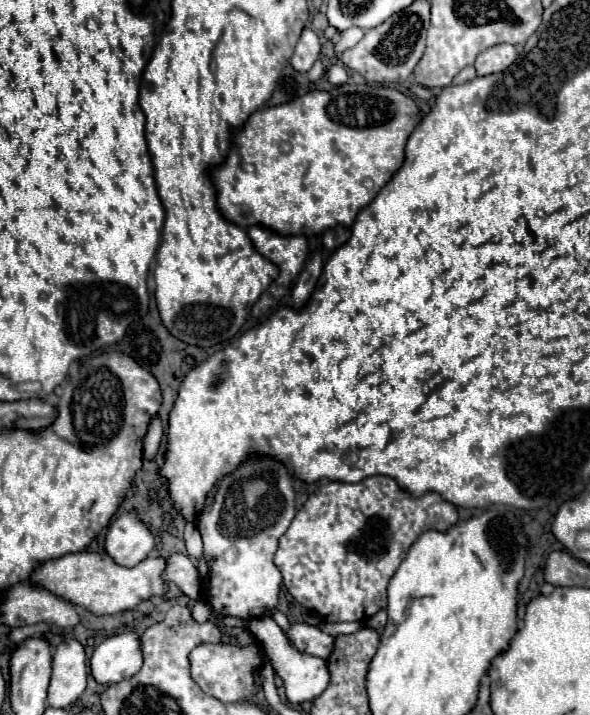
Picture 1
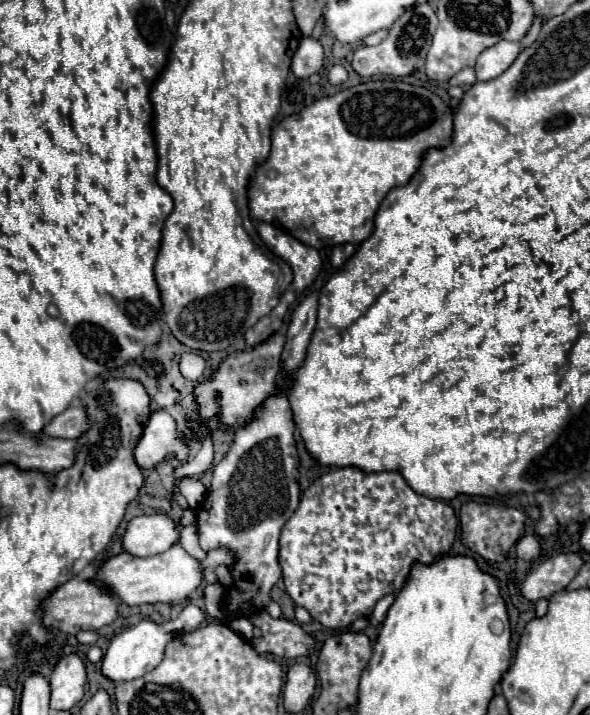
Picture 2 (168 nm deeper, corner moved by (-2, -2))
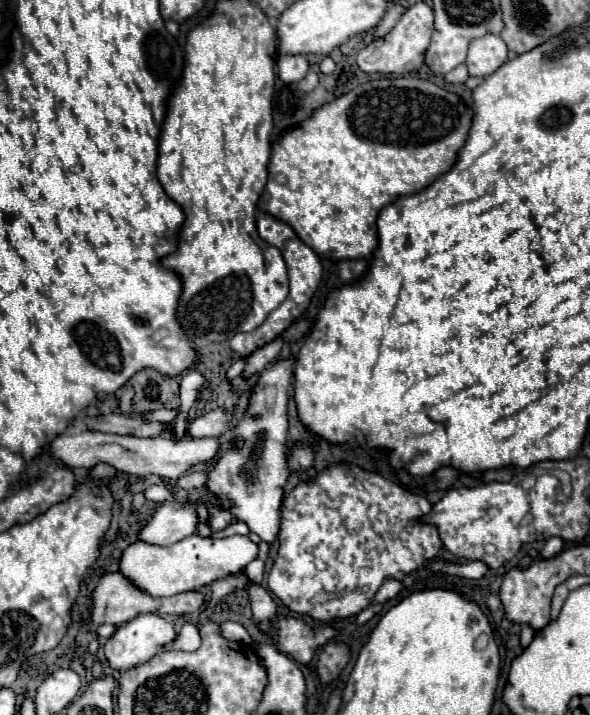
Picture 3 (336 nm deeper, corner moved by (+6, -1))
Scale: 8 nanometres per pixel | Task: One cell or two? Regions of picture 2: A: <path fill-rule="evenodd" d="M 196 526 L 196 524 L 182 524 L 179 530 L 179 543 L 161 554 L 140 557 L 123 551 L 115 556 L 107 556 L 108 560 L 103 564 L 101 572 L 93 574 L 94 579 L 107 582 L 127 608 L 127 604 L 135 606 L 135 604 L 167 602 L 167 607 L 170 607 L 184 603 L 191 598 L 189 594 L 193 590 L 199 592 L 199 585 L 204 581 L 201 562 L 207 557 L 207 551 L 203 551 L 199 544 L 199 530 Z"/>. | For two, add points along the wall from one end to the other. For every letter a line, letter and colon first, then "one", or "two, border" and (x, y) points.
A: two, border (179, 543), (190, 555), (200, 562)

